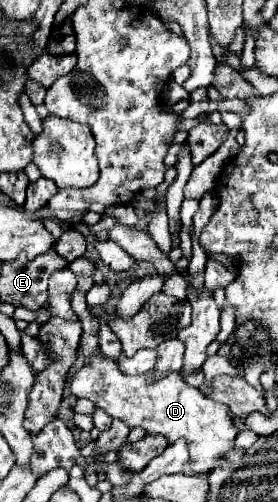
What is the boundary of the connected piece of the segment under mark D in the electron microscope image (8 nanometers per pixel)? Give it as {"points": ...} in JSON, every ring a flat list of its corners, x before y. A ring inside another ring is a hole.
{"points":[[96,351,88,357,88,363,82,365,80,371,76,371,70,379,70,393,76,397,90,399,96,407,104,409,108,415,118,417,122,421,128,421,130,427,144,427,148,433,162,433,168,437,170,443,174,443,178,437,184,437,190,445,190,459,194,461,194,473,208,473,220,465,220,457,232,449,236,427,228,413,228,407,222,403,216,403,208,397,204,397,196,387,190,387,182,381,180,373,168,373,162,379,154,379,154,369,140,373,140,375,126,375,120,373,118,359,104,355,102,351]]}

